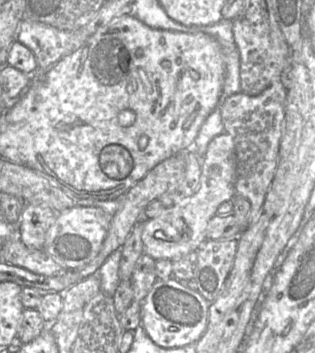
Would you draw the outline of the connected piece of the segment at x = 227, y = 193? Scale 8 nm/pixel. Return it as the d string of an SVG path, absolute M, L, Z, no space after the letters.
M226 132L214 137L202 158L200 186L190 197L166 207L157 217L145 220L142 232L144 254L158 259L177 260L191 252L207 239L209 220L216 215L217 208L235 197L237 179L236 152L233 138Z

